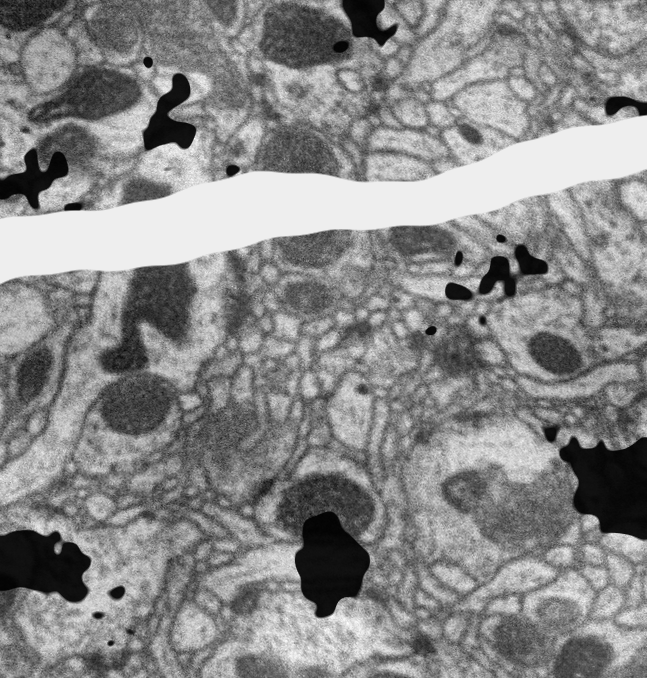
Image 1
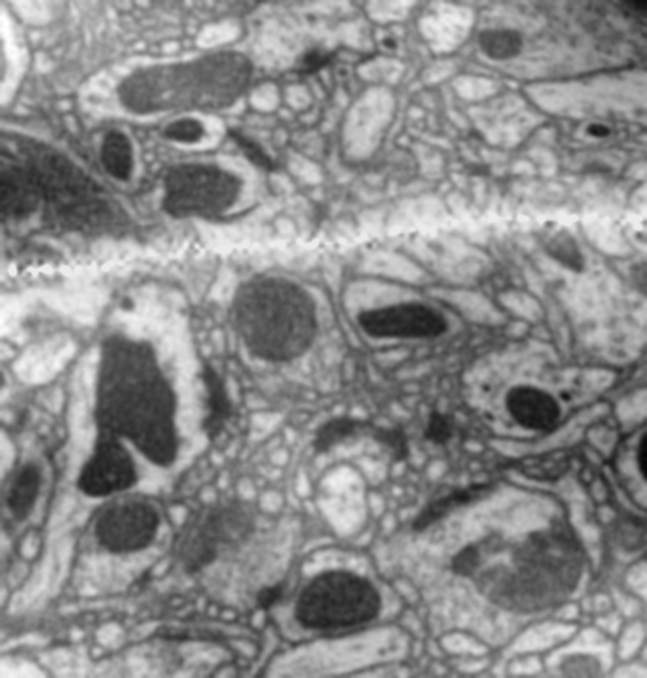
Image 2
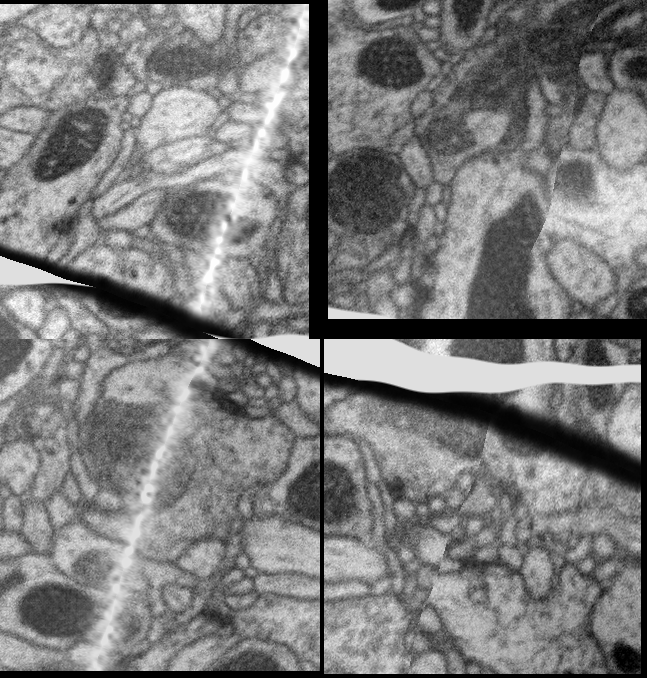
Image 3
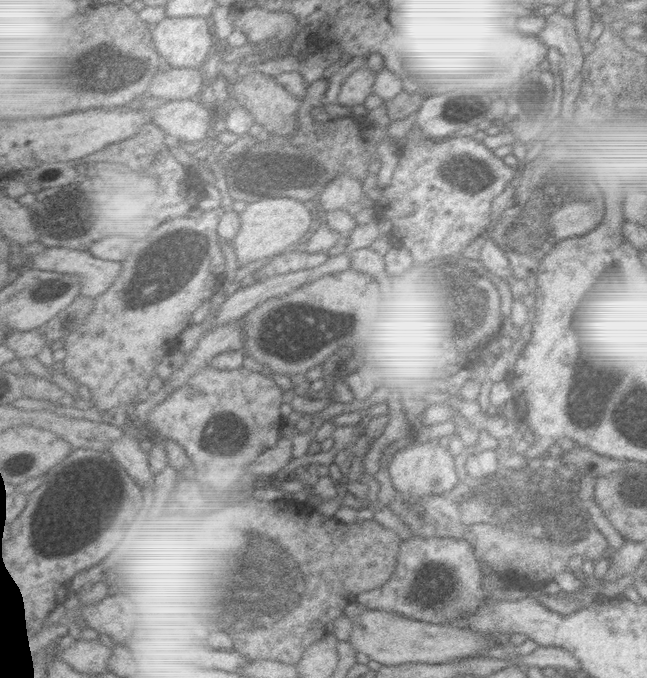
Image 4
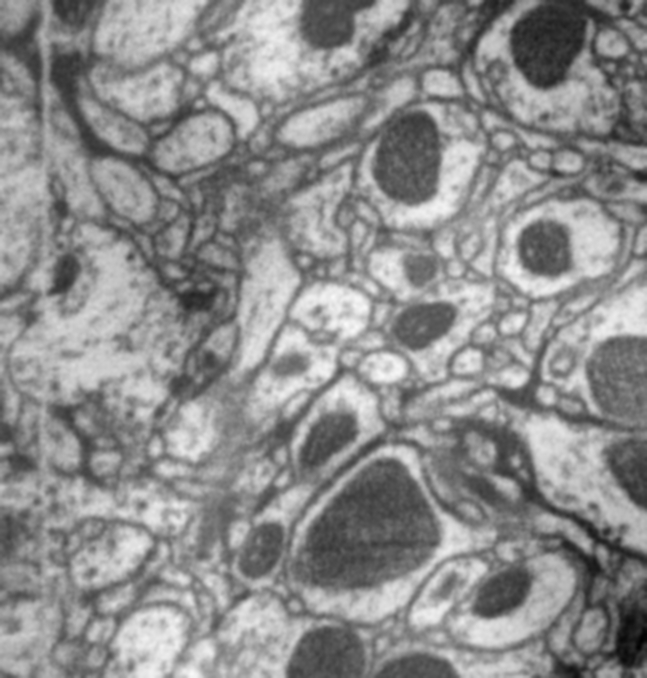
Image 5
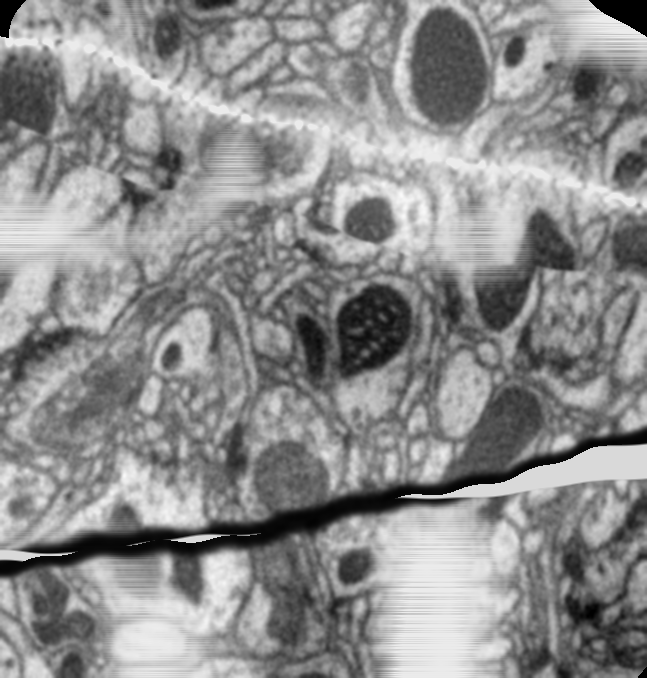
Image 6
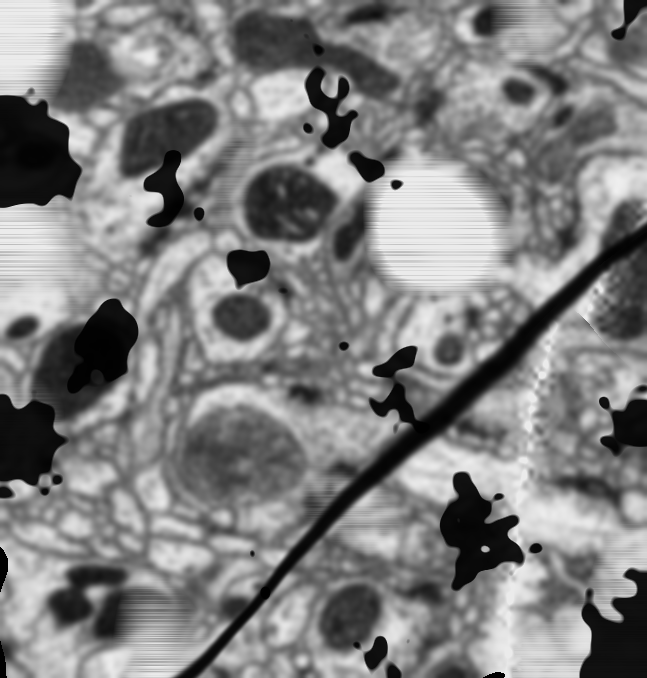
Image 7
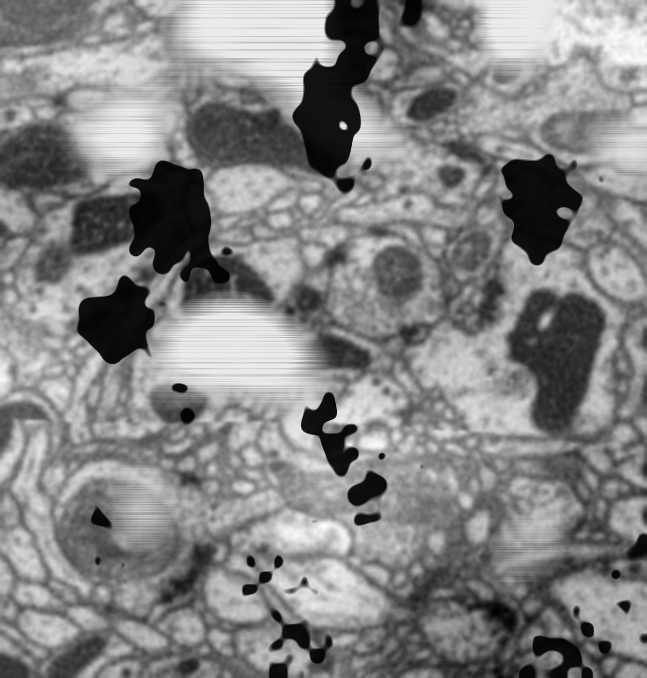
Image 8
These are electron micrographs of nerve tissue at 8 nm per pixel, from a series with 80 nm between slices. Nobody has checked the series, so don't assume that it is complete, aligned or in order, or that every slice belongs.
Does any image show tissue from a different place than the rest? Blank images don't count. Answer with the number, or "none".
5

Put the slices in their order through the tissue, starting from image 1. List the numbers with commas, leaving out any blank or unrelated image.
1, 2, 3, 4, 6, 7, 8

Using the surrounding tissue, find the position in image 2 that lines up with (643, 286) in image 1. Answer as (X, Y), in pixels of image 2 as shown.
(610, 321)

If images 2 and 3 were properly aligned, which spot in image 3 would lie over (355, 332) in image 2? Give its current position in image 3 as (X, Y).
(265, 238)

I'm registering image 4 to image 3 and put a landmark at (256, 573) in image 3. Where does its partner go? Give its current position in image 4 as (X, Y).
(376, 665)

